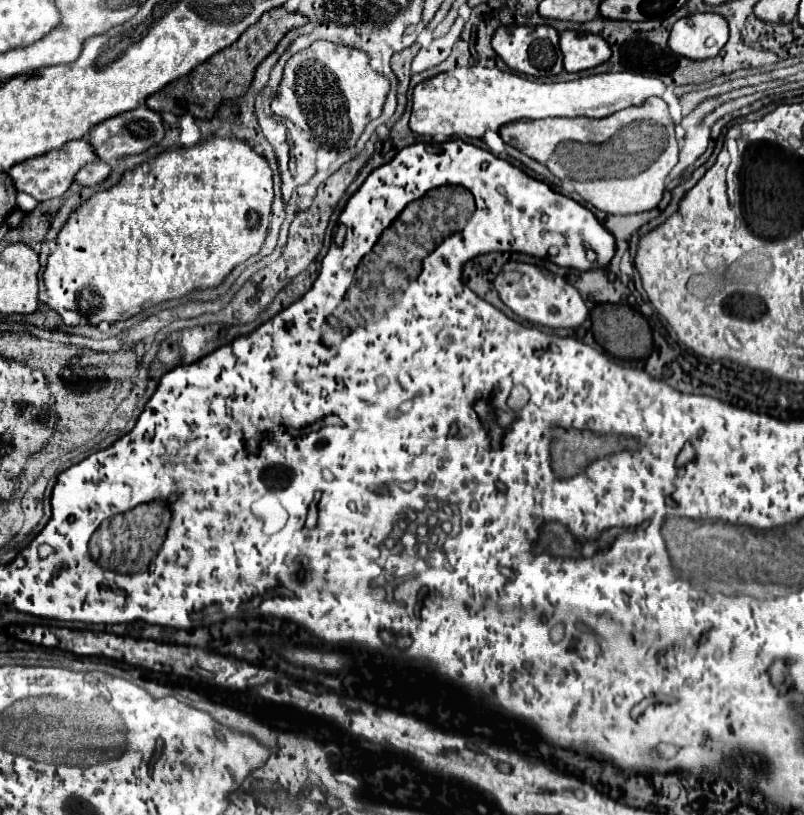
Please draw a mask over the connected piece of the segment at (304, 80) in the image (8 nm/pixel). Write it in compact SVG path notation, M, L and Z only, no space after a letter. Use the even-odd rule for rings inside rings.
M318 40L286 62L272 112L310 132L324 148L352 148L366 124L380 116L388 90L390 82L370 68L364 52Z

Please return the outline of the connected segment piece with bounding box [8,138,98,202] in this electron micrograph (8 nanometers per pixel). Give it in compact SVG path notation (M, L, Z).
M82 138L82 140L76 140L76 142L64 144L62 150L44 154L44 158L32 158L15 164L8 170L8 174L10 174L10 178L14 180L14 186L16 186L20 192L30 194L30 196L36 198L38 202L44 202L44 200L50 200L50 198L60 198L60 196L64 196L64 192L70 188L76 172L78 172L84 164L90 164L90 162L96 162L96 160L98 160L98 154L96 154L94 148L90 146L90 142L88 142L86 138Z

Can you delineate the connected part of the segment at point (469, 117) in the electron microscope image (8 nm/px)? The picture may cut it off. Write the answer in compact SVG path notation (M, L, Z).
M454 68L418 84L412 92L410 130L420 136L482 138L486 126L498 130L514 120L540 120L548 116L606 118L628 106L640 106L650 96L662 96L666 84L658 78L632 72L606 72L572 82L542 84L498 68Z

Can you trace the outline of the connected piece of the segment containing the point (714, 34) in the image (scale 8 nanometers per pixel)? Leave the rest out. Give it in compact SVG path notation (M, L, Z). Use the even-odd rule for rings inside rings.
M694 14L680 18L668 38L672 52L690 58L706 60L714 58L728 42L728 22L718 14ZM706 38L714 38L714 46L706 48Z

